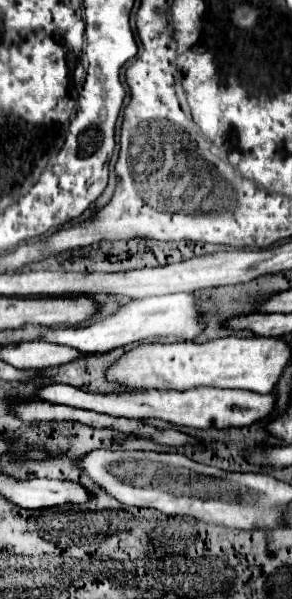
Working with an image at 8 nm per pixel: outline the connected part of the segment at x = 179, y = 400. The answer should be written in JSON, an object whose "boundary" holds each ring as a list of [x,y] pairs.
{"boundary":[[[50,385],[40,387],[38,397],[50,403],[62,403],[70,407],[82,407],[98,413],[108,413],[114,417],[132,417],[132,419],[164,419],[178,427],[196,427],[196,429],[228,429],[228,427],[246,427],[256,421],[272,415],[276,407],[276,395],[258,395],[254,391],[234,391],[234,389],[216,389],[216,387],[196,387],[190,391],[142,391],[142,393],[120,393],[120,395],[94,395],[84,393],[72,385]]]}

